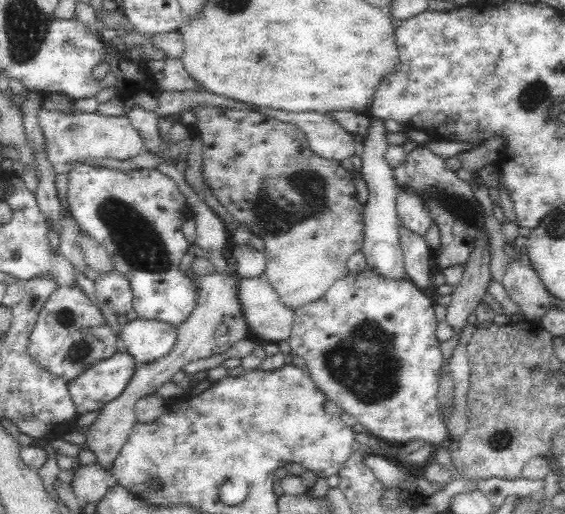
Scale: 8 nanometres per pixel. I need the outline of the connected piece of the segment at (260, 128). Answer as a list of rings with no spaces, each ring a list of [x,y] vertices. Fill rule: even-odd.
[[[194,106],[191,110],[197,120],[194,123],[203,142],[202,176],[205,184],[212,190],[212,194],[232,214],[233,218],[251,228],[256,237],[262,238],[265,244],[266,270],[265,275],[278,293],[280,301],[296,310],[299,306],[318,300],[339,278],[348,273],[347,262],[354,252],[361,250],[363,245],[363,210],[364,204],[358,201],[353,173],[344,169],[339,161],[325,159],[318,156],[310,147],[306,135],[295,125],[289,122],[266,116],[258,111],[222,108],[210,106]]]

